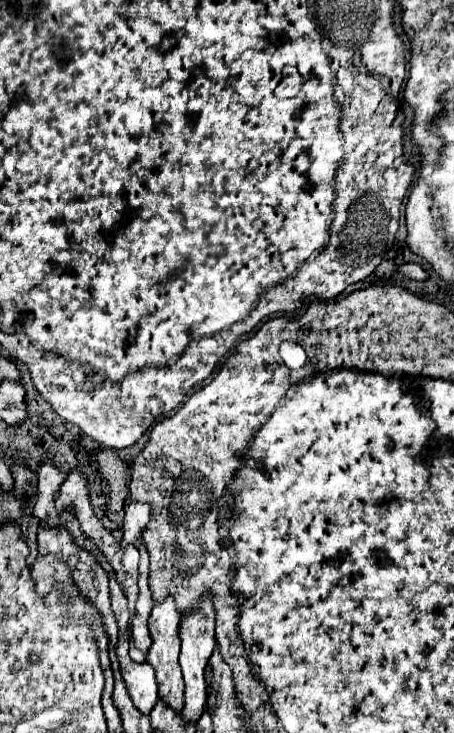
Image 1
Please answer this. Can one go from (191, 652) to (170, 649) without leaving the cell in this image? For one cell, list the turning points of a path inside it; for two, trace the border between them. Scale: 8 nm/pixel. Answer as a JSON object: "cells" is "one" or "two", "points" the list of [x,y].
{"cells":"two","points":[[180,712],[183,710],[185,703],[185,681],[179,662],[181,653],[179,626],[182,619]]}

